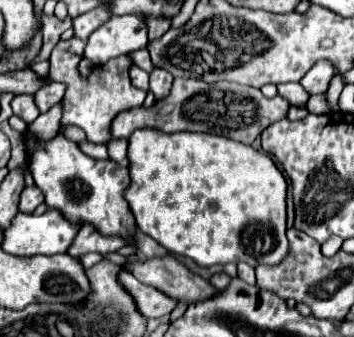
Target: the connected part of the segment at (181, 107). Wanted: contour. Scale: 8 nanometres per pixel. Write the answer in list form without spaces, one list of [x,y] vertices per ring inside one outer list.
[[[174,79],[172,83],[172,99],[170,93],[162,101],[156,101],[152,107],[138,107],[118,113],[118,119],[110,125],[112,139],[128,139],[140,127],[158,127],[164,133],[176,131],[202,131],[224,135],[228,139],[240,141],[250,145],[270,123],[276,123],[286,117],[290,103],[276,95],[272,99],[264,97],[260,89],[230,83],[230,81],[216,81],[206,83],[198,79]]]

